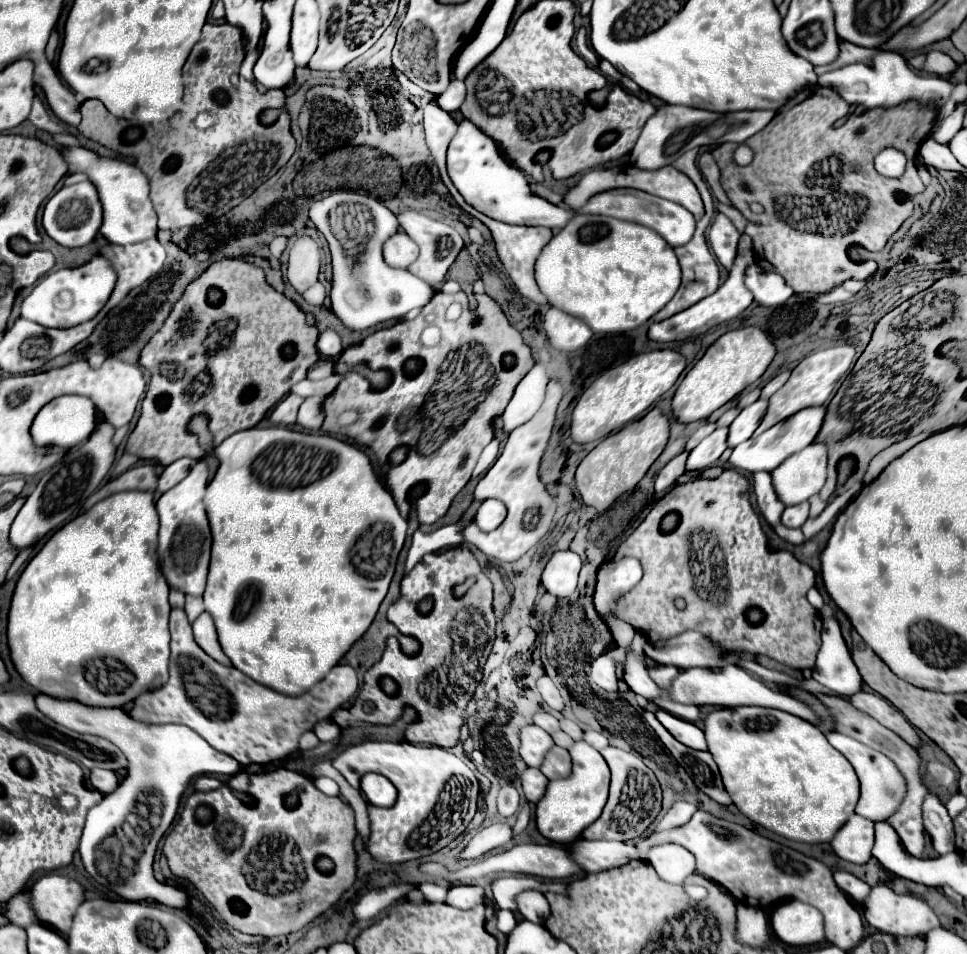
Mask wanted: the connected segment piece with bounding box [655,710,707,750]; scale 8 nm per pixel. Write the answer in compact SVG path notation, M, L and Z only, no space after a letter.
M657 710L655 716L667 728L667 732L671 736L675 736L681 744L685 744L689 748L695 748L695 750L707 750L705 736L703 736L703 732L693 722L681 720L681 718L665 712L665 710Z

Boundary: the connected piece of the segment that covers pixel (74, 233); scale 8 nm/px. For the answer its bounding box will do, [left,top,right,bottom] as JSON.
[43,180,101,248]

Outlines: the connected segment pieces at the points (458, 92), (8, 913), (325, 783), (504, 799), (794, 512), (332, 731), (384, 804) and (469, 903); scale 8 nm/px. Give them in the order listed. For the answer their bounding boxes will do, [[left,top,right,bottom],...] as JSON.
[[437,80,465,112],[1,892,39,928],[313,776,339,796],[497,784,519,818],[781,502,809,528],[313,720,341,742],[361,774,397,808],[445,884,485,908]]

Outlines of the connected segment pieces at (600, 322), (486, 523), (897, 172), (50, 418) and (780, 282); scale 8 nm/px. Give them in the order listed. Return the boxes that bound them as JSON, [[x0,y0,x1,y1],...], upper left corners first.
[[535,214,681,332],[475,500,507,532],[875,148,907,178],[31,396,95,462],[745,264,793,306]]

